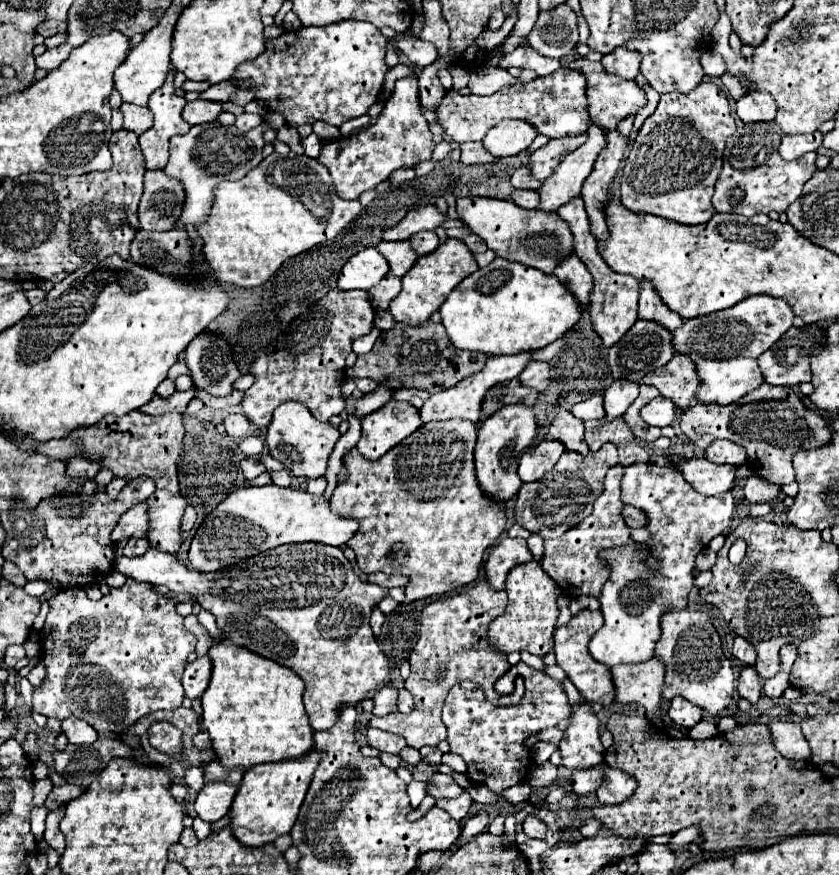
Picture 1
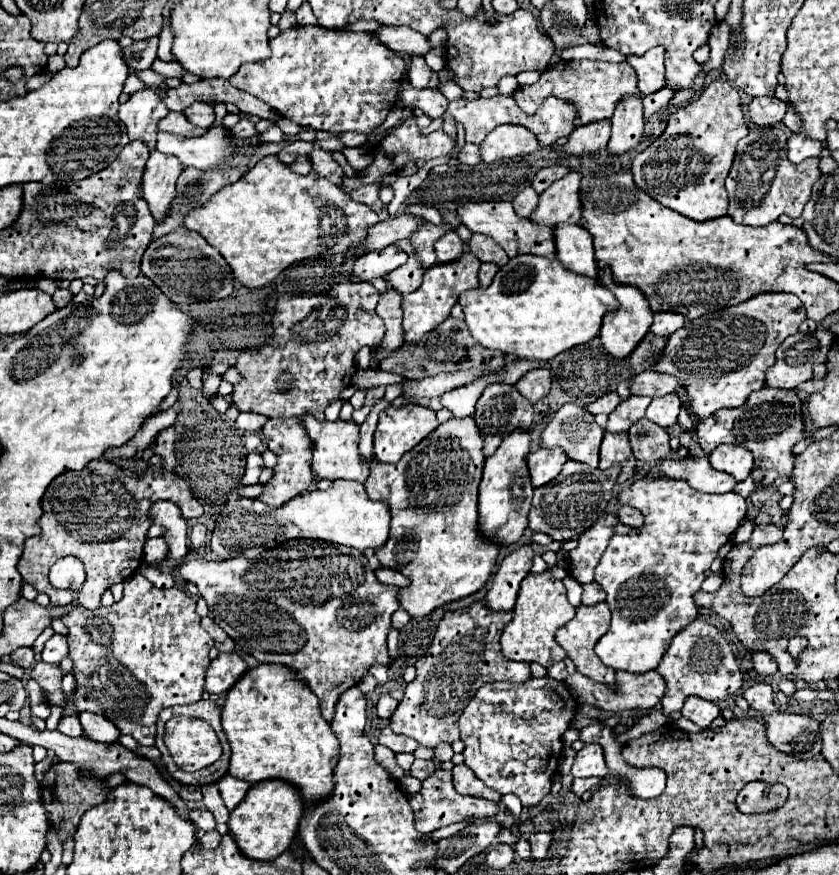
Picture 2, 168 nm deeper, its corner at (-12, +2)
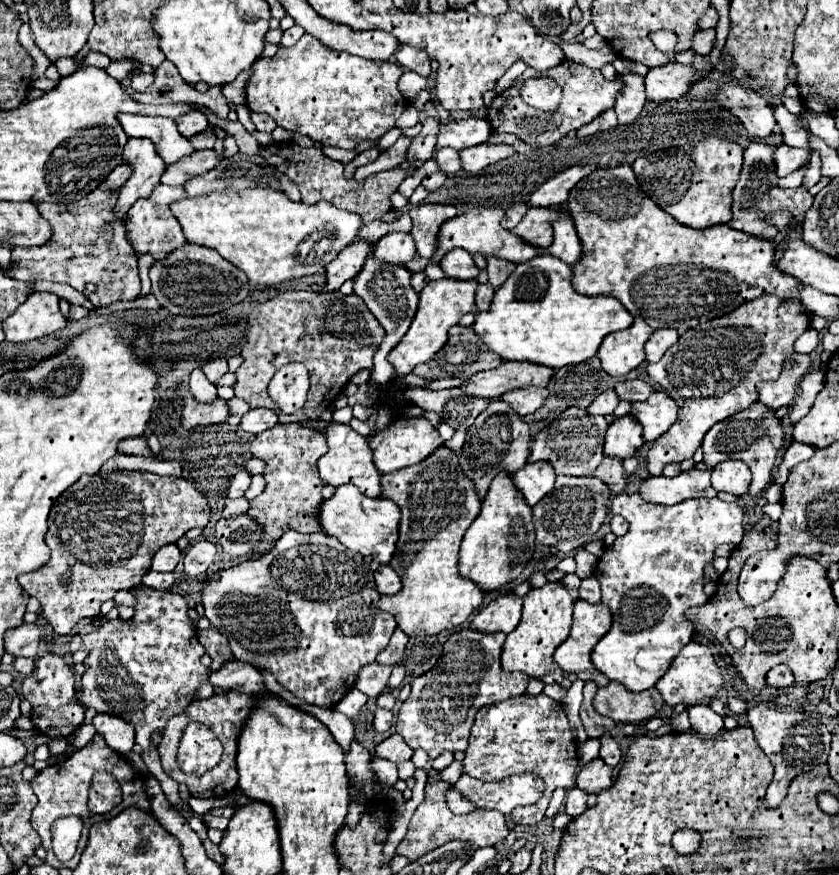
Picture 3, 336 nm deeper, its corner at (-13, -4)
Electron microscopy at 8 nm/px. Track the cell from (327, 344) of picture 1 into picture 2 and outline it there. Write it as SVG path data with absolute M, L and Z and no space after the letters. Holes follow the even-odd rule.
M370 282L336 284L326 294L280 296L274 312L274 338L266 350L242 354L236 362L236 370L244 376L232 392L236 408L268 418L302 416L308 410L322 422L324 410L350 386L358 350L382 342L382 318L376 314L378 298L380 294ZM280 374L292 376L288 390L280 390Z

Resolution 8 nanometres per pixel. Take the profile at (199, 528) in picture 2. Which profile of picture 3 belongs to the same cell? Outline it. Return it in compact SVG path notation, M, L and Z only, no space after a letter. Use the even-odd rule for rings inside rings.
M207 540L195 542L195 544L189 548L189 552L185 554L185 558L183 558L185 574L199 578L199 576L213 564L215 554L217 554L215 544L207 542Z

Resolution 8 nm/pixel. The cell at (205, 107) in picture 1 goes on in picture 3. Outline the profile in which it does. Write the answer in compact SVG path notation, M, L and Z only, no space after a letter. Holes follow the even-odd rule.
M191 110L183 116L179 116L175 122L177 122L179 134L183 134L185 138L191 138L191 134L199 134L199 132L209 128L209 122L207 122L205 114L199 112L199 110Z

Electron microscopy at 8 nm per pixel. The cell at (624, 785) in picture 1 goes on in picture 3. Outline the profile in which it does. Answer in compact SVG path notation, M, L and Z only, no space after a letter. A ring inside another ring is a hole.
M609 734L601 736L601 758L607 766L617 766L619 760L621 760L621 750Z

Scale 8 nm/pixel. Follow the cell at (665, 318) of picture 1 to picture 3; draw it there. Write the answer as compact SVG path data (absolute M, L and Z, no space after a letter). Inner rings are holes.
M655 330L649 342L645 344L647 362L659 362L661 356L677 342L679 334L675 330Z

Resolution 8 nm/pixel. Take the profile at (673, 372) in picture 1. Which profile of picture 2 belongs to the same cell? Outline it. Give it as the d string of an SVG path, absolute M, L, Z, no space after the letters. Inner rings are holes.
M642 372L634 378L632 382L632 394L640 394L640 396L664 396L670 392L680 392L684 390L680 380L674 376L666 376L662 372Z

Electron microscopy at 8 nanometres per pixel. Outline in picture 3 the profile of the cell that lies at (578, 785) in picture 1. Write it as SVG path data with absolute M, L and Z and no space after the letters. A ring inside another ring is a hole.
M571 788L567 792L567 800L565 800L565 808L567 808L567 814L569 816L579 816L587 810L587 794L579 788Z

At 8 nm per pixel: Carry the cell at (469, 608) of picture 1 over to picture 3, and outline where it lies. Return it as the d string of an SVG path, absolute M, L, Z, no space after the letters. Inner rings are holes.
M463 628L455 634L451 634L451 638L445 642L443 654L441 654L439 662L435 664L435 668L411 682L411 698L407 698L401 704L395 728L397 728L397 734L401 734L403 740L413 750L423 748L429 754L429 758L437 758L445 750L447 752L465 752L477 710L483 706L491 706L501 700L513 698L513 696L521 696L525 692L527 682L529 682L527 674L519 674L519 672L515 674L515 672L501 670L499 656L501 656L503 642L505 642L505 634L479 634L471 628Z

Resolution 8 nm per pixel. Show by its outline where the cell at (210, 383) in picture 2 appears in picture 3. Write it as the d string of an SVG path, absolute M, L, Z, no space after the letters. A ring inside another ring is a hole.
M217 358L217 360L205 362L205 364L203 364L203 372L205 372L205 376L215 384L215 382L227 372L227 360L225 360L225 358Z

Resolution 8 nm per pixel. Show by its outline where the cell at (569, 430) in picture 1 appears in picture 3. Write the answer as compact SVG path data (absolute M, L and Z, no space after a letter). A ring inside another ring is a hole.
M567 408L557 420L545 426L533 440L529 462L545 460L555 468L555 474L563 476L593 476L595 468L603 460L603 438L609 428L603 416L591 416L585 408Z

